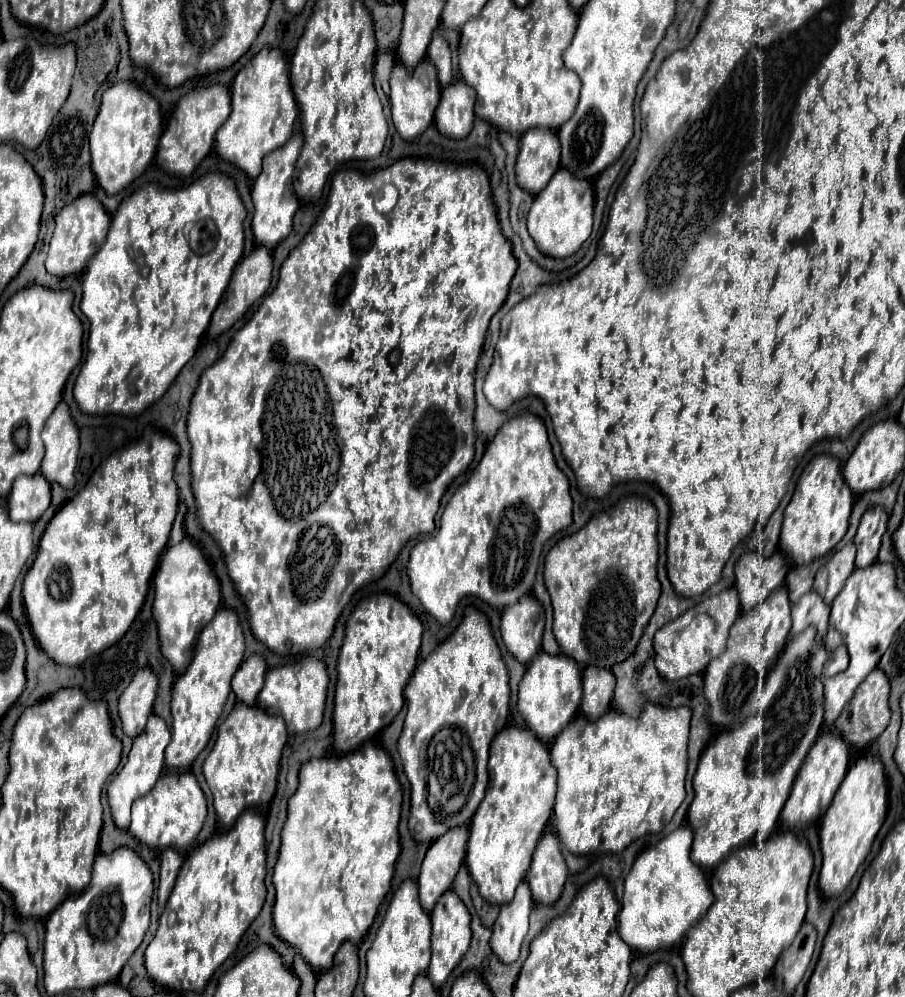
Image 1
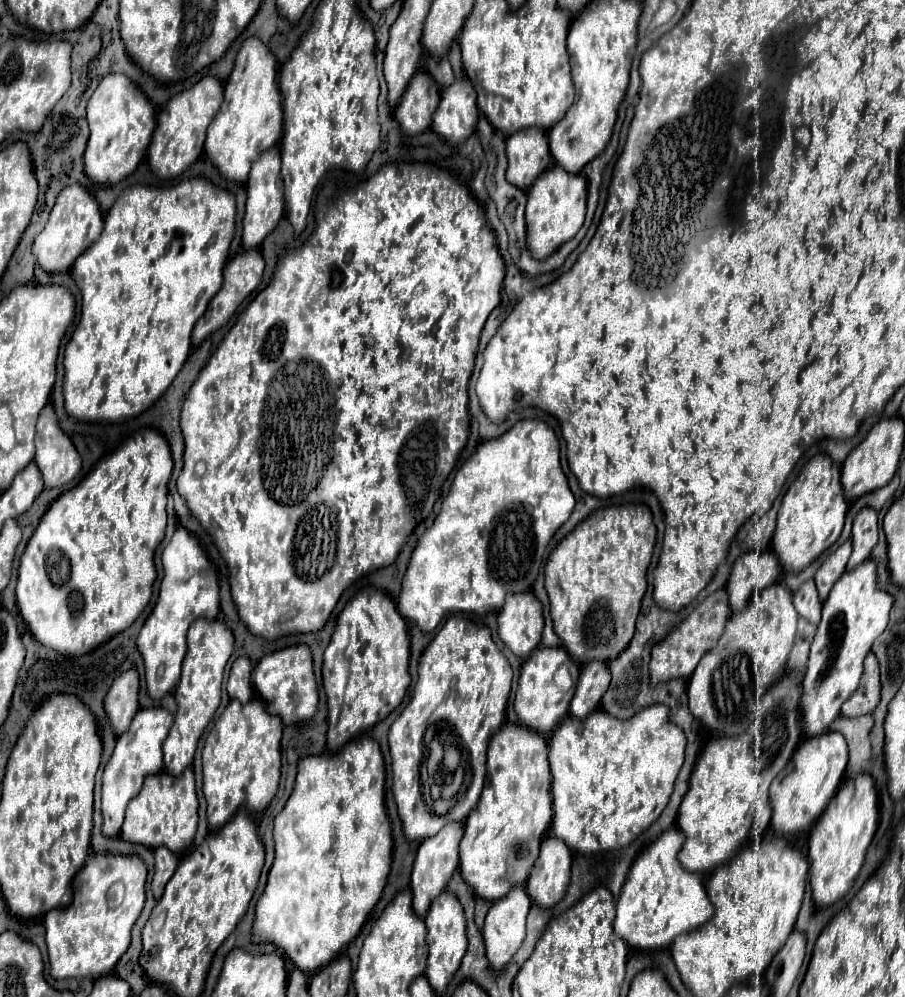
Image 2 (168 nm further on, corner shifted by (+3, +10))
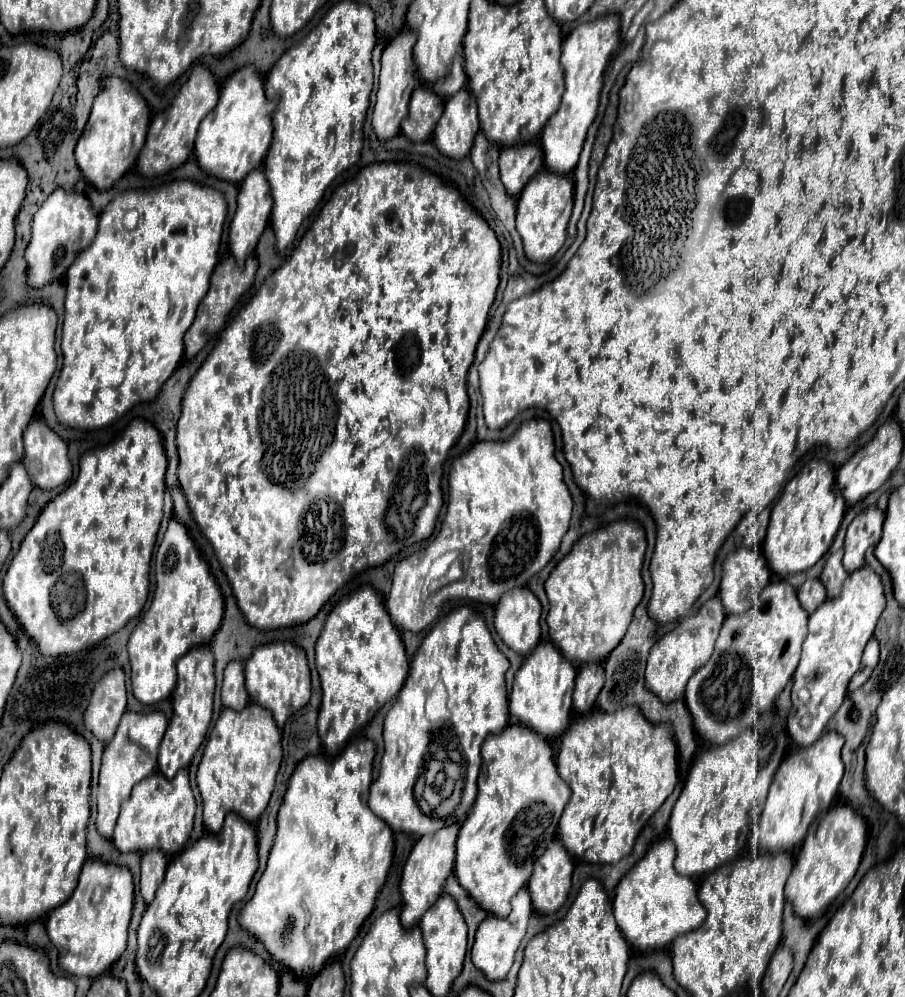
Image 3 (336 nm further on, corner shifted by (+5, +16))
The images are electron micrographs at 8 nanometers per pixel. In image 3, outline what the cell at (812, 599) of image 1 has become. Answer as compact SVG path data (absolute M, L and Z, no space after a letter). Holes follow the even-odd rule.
M806 580L798 588L798 600L800 600L802 608L808 614L812 614L826 600L826 592L824 592L824 586L820 584L820 580Z

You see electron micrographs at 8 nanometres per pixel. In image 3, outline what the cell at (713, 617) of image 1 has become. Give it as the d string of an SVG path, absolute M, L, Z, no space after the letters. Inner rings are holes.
M714 596L698 610L698 614L684 618L668 636L660 638L650 648L650 656L646 664L646 688L654 692L662 702L672 702L676 698L682 698L684 688L690 676L694 674L694 670L704 666L704 662L708 662L708 658L712 656L714 642L718 638L724 618L726 618L724 606L720 604L720 598Z

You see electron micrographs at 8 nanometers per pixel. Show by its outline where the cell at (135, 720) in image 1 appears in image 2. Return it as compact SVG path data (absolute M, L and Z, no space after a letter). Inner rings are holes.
M134 668L120 674L104 698L104 710L116 736L124 734L138 712L138 672Z

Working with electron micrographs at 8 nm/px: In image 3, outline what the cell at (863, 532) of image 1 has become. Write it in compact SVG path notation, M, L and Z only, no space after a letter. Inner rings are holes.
M878 506L862 510L848 526L846 532L846 552L844 552L844 568L848 572L858 570L864 564L864 552L870 546L876 546L882 536L884 514Z

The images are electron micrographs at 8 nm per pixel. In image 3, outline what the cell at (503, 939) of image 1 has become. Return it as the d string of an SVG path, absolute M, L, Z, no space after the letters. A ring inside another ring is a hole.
M522 888L514 898L512 898L512 912L508 918L498 918L498 916L492 916L488 914L484 918L484 922L478 926L478 932L476 932L476 942L472 946L472 962L478 970L482 970L482 974L488 978L488 980L504 980L508 970L512 968L512 962L514 962L514 954L520 946L520 940L524 938L526 934L526 926L528 926L528 920L530 920L530 914L532 914L532 900L528 896L528 890Z

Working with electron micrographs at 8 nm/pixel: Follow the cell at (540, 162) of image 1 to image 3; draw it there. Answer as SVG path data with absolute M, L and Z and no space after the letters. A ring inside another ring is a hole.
M534 142L502 148L500 152L500 178L510 196L518 196L524 184L544 166L542 148Z

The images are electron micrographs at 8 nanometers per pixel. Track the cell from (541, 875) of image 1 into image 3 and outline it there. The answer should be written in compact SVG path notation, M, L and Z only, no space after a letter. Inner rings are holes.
M552 842L544 856L536 860L536 868L526 888L538 914L552 914L566 902L572 870L572 858L560 842Z

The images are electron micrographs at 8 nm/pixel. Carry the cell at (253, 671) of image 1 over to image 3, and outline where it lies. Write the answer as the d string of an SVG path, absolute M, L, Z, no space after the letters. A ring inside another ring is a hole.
M234 660L224 670L222 704L234 710L240 710L248 704L248 692L244 688L244 664L240 660Z

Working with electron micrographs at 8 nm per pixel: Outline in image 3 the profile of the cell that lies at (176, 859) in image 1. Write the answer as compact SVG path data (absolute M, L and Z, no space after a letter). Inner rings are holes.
M144 852L142 854L142 878L140 878L140 894L144 896L144 902L150 904L156 888L164 880L164 872L168 866L168 856L162 852Z

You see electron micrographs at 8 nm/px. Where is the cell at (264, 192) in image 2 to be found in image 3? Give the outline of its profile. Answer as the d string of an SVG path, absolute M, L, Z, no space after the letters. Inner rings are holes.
M260 168L252 170L238 194L238 208L234 220L230 224L230 252L244 264L244 260L254 252L260 234L264 232L272 214L272 196L268 196L268 180L264 180L264 172Z

